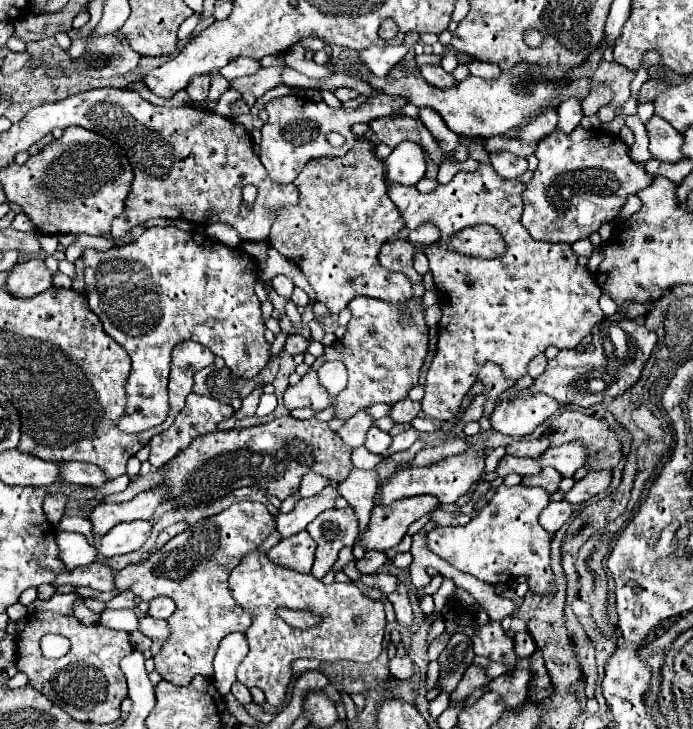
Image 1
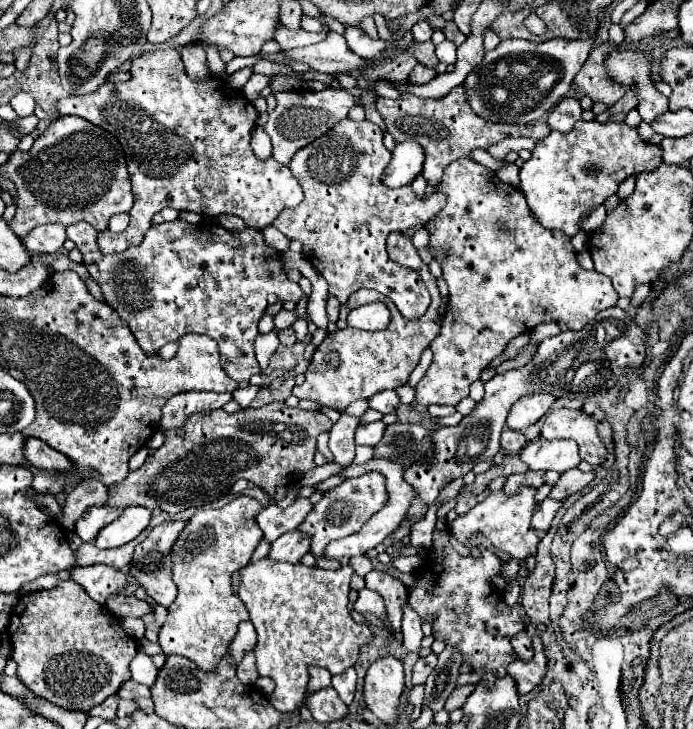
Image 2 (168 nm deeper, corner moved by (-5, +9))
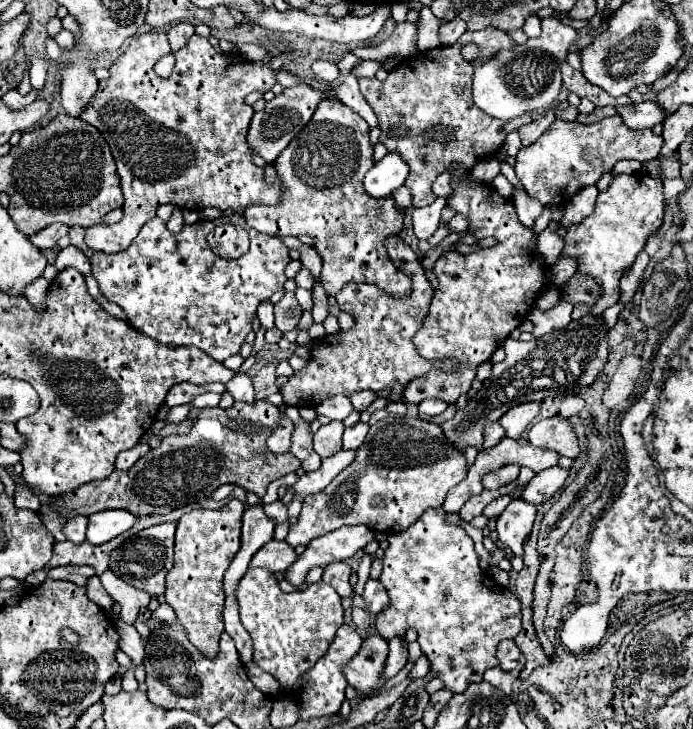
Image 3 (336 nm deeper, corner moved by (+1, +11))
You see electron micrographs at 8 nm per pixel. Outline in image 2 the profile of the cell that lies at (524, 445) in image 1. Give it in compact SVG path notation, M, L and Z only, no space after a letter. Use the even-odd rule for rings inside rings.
M503 430L501 434L501 450L505 454L519 454L521 446L525 446L525 436L515 430Z

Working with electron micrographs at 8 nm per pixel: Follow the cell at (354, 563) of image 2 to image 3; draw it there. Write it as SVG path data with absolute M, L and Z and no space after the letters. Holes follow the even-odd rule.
M335 562L335 564L329 564L325 566L325 572L323 572L323 582L331 584L341 598L353 598L353 588L349 584L349 576L351 576L351 566L347 562Z

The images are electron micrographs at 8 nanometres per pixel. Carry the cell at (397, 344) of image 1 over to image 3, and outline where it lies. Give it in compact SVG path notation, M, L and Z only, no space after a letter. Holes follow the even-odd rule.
M397 234L385 240L385 248L391 262L411 278L411 296L393 298L373 284L347 284L335 298L343 312L351 312L355 316L355 326L351 330L313 340L311 358L305 368L295 370L289 382L281 388L287 406L315 408L325 398L335 394L351 396L353 392L379 392L383 388L391 388L389 398L391 402L397 402L409 380L423 376L431 368L451 370L447 368L447 362L431 362L415 352L413 336L419 330L419 324L423 324L423 320L427 318L425 314L433 296L433 286L425 276L419 256Z

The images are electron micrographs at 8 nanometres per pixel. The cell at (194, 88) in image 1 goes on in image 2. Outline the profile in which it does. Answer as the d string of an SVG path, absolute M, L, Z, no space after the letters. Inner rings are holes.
M199 42L185 44L185 46L179 48L179 52L181 52L181 58L183 58L185 70L191 78L209 76L209 66L207 66L207 60L205 60L205 48Z

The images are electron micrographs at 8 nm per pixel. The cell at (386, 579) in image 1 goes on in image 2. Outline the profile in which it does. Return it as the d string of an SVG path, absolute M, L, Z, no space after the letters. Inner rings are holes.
M371 570L365 576L365 584L369 590L375 590L385 600L387 618L393 626L393 630L401 630L401 618L403 618L403 604L407 602L407 588L401 580L393 578L387 572Z

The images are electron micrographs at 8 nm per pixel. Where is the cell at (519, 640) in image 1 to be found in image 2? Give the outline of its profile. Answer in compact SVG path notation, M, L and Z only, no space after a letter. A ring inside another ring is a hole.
M523 630L521 634L517 634L515 638L511 638L511 646L517 654L519 660L531 660L533 658L533 646L531 646L531 638L527 636L527 632Z

